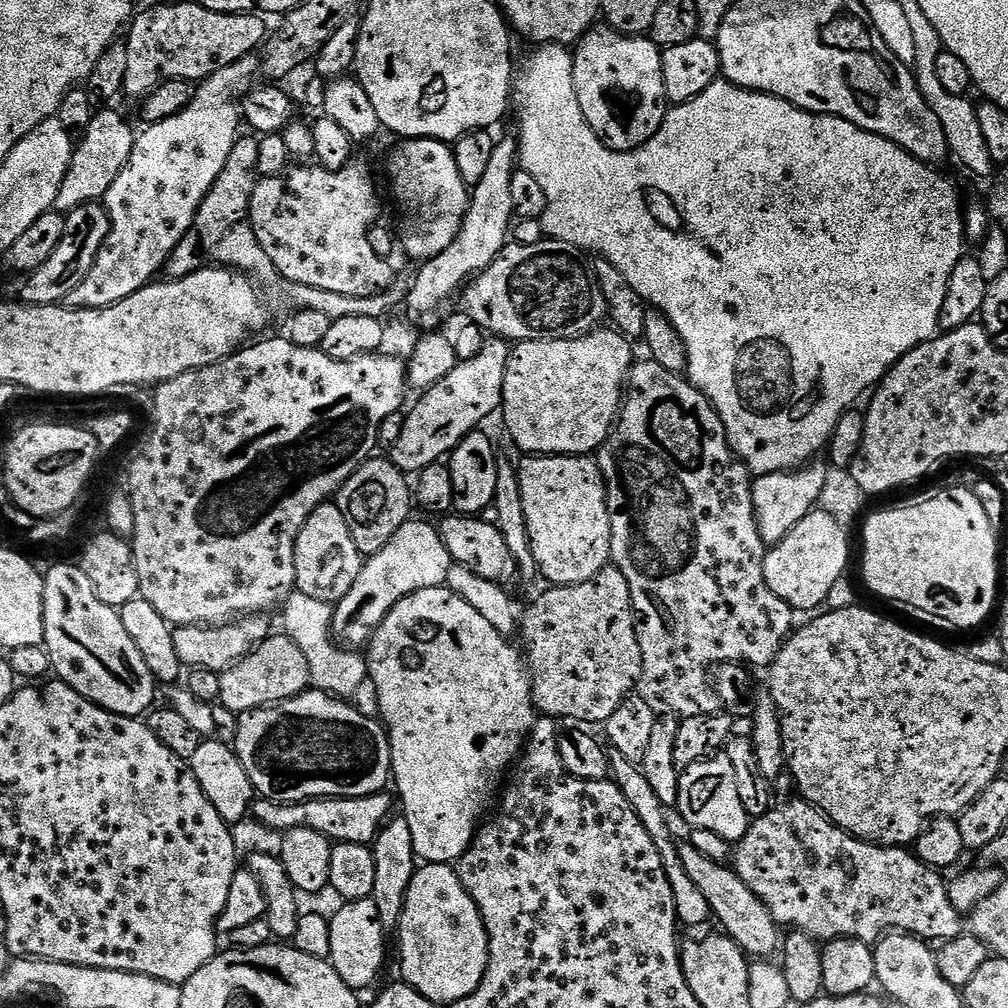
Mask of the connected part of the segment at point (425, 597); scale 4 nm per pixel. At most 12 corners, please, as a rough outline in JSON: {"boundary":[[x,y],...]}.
{"boundary":[[451,588],[366,645],[414,850],[459,861],[538,713]]}

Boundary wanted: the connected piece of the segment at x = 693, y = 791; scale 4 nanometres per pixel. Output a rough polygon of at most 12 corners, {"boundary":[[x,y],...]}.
{"boundary":[[727,755],[679,773],[689,829],[735,842],[750,817]]}

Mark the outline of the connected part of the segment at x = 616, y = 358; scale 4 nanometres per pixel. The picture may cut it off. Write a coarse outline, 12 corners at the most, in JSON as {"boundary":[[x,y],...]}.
{"boundary":[[608,326],[509,351],[502,417],[524,454],[586,456],[626,395]]}

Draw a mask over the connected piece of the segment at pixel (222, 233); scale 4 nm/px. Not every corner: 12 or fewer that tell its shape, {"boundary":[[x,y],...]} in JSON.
{"boundary":[[241,135],[166,265],[173,280],[209,267],[245,223],[258,179],[255,135]]}

